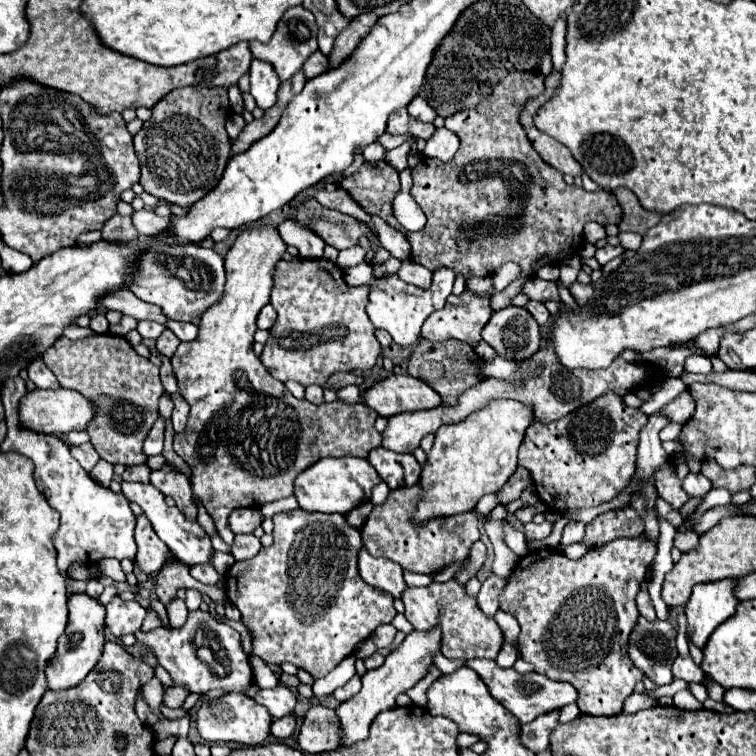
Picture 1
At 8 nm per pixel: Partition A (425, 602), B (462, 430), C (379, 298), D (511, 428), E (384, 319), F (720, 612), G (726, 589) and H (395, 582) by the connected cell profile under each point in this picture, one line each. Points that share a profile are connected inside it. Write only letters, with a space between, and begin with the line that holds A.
A
B D
C E
F G
H

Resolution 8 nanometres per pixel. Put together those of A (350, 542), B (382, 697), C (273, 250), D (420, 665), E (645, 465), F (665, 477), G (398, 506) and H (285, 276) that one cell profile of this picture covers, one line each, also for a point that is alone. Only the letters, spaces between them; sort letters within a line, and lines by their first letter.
A
B D
C
E
F
G
H

